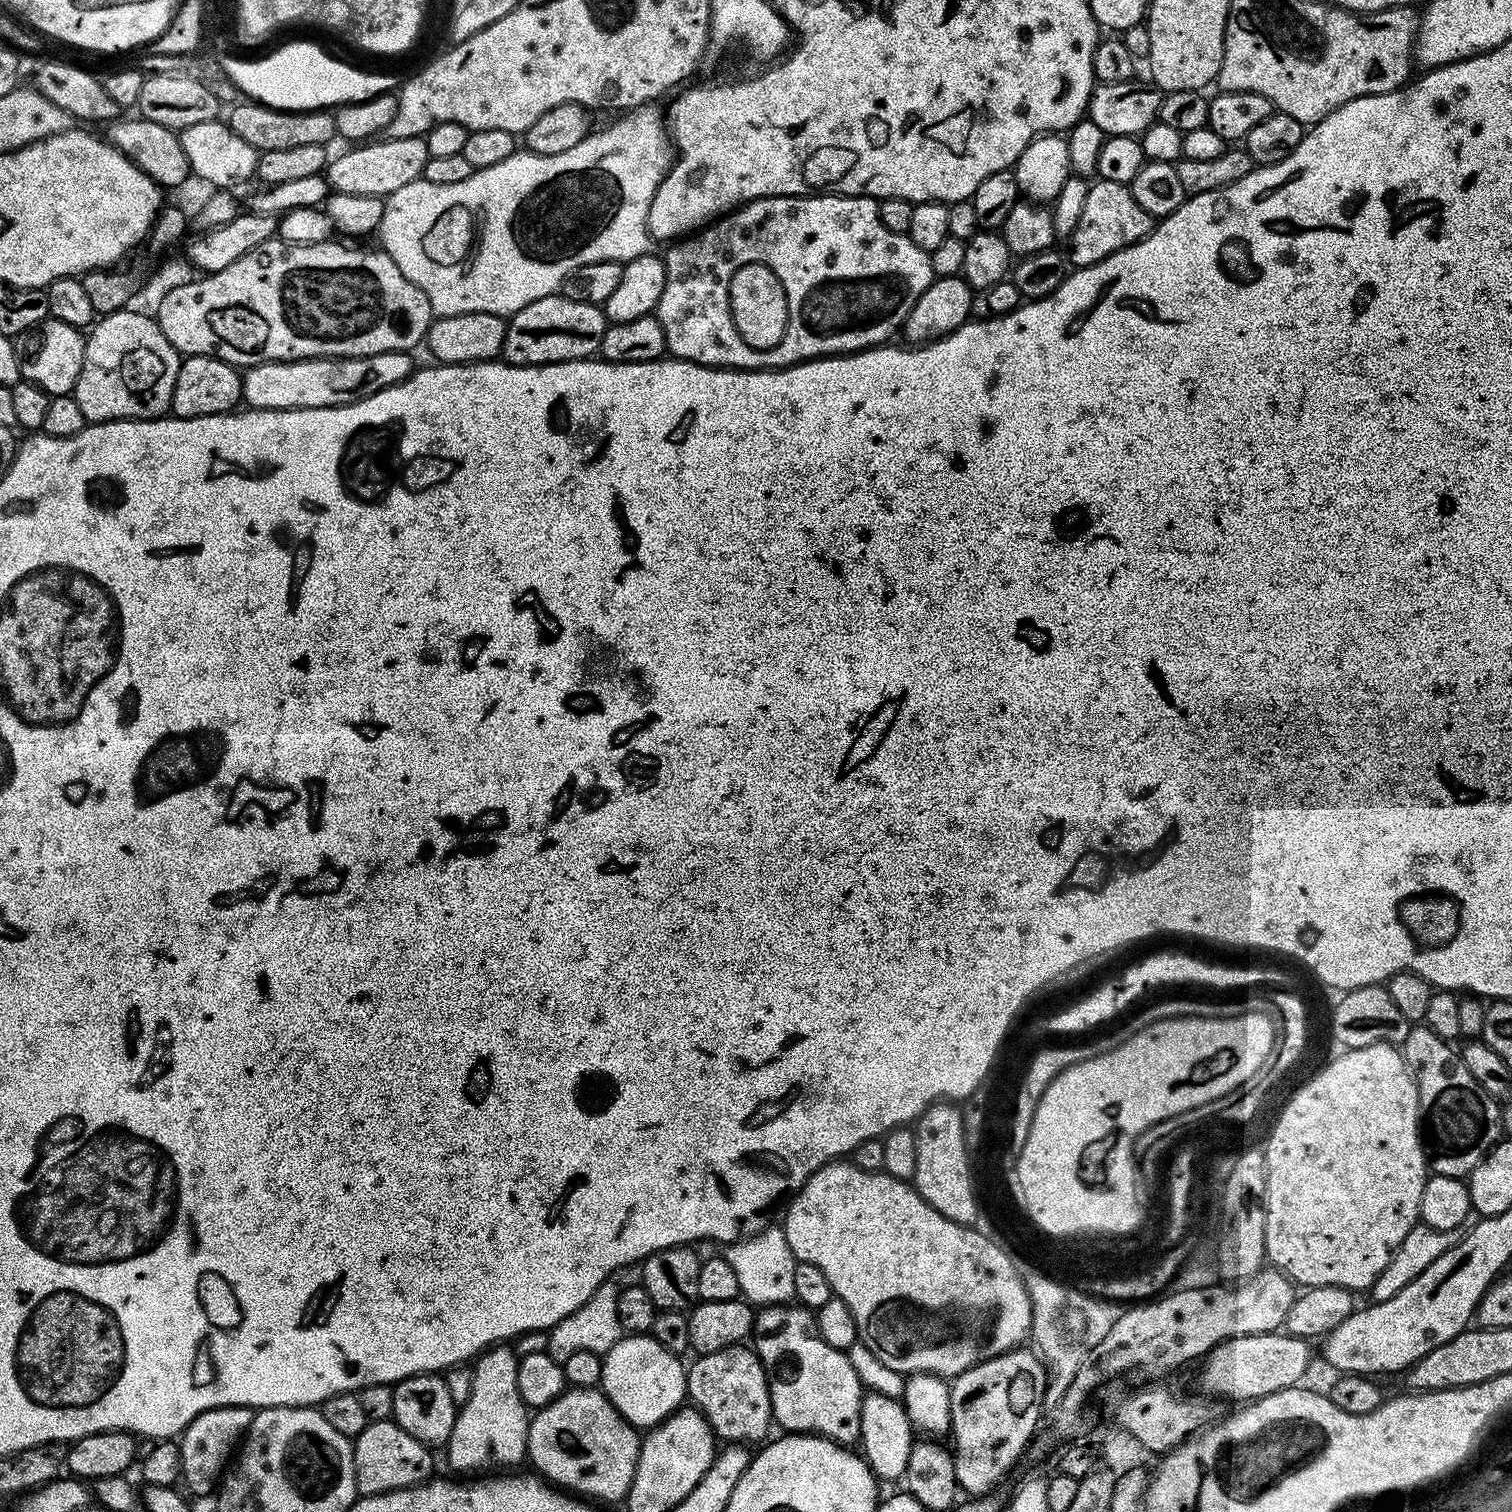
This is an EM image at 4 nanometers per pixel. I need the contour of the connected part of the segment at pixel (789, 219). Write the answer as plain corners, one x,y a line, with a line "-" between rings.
809,194
807,196
767,196
761,200
750,200
740,205
739,208
719,217
715,222
699,229
695,234
689,234
667,245
668,253
663,253
662,259
666,266
666,286
662,286
662,298
658,298
655,318
662,326
662,334
666,336
666,349
677,360
689,360
695,364
705,364
708,368
734,368
737,370
775,370
786,368
794,364
803,364
806,360
815,360
837,354
851,354
866,348
883,345
892,335
897,335
898,329
903,325
904,319
910,314
914,302
933,282
930,255
923,252
907,234
894,234
894,230
886,230
880,217
880,205
870,196
842,196
839,194

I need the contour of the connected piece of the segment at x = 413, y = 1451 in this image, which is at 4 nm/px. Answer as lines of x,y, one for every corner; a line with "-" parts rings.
373,1420
354,1437
352,1453
356,1467
356,1490
360,1496
377,1496
423,1484
433,1475
429,1445
410,1438
395,1420

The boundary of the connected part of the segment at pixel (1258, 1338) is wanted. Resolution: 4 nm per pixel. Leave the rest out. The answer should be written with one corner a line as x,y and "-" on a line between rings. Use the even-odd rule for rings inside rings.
1283,1331
1254,1334
1246,1338
1230,1338
1216,1344
1203,1357
1199,1391
1205,1397
1221,1396
1224,1400
1255,1402
1266,1394
1297,1387
1312,1364
1313,1345
-
1204,1364
1204,1365
1203,1365
-
1204,1392
1205,1393
1204,1393

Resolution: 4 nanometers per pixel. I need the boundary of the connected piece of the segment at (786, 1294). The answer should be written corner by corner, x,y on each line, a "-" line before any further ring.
769,1226
746,1240
736,1240
723,1249
726,1262
738,1274
740,1296
753,1306
770,1304
787,1304
794,1297
794,1266
796,1255
790,1250
790,1242
786,1242
783,1227

